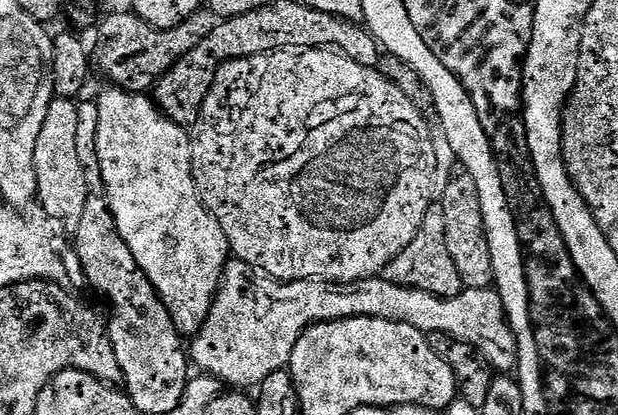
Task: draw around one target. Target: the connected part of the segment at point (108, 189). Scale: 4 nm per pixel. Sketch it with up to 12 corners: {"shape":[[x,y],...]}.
{"shape":[[109,87],[97,159],[121,241],[181,335],[231,250],[186,130]]}

